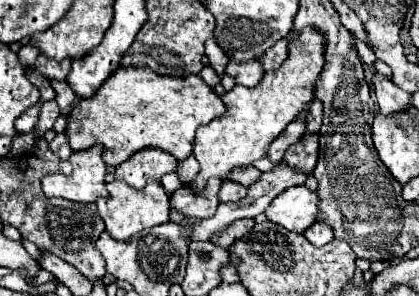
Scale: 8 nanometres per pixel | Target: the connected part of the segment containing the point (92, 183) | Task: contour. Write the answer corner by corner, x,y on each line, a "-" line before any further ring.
99,145
73,153
69,161
73,165
71,175
49,173
43,177
41,185
47,197
63,197
79,203
93,203
99,197
107,197
105,163

